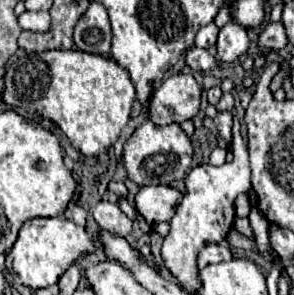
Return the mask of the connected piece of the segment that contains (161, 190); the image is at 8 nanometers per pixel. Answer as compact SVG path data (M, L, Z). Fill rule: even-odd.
M143 186L135 196L135 208L151 224L169 222L181 200L181 192L173 186Z

